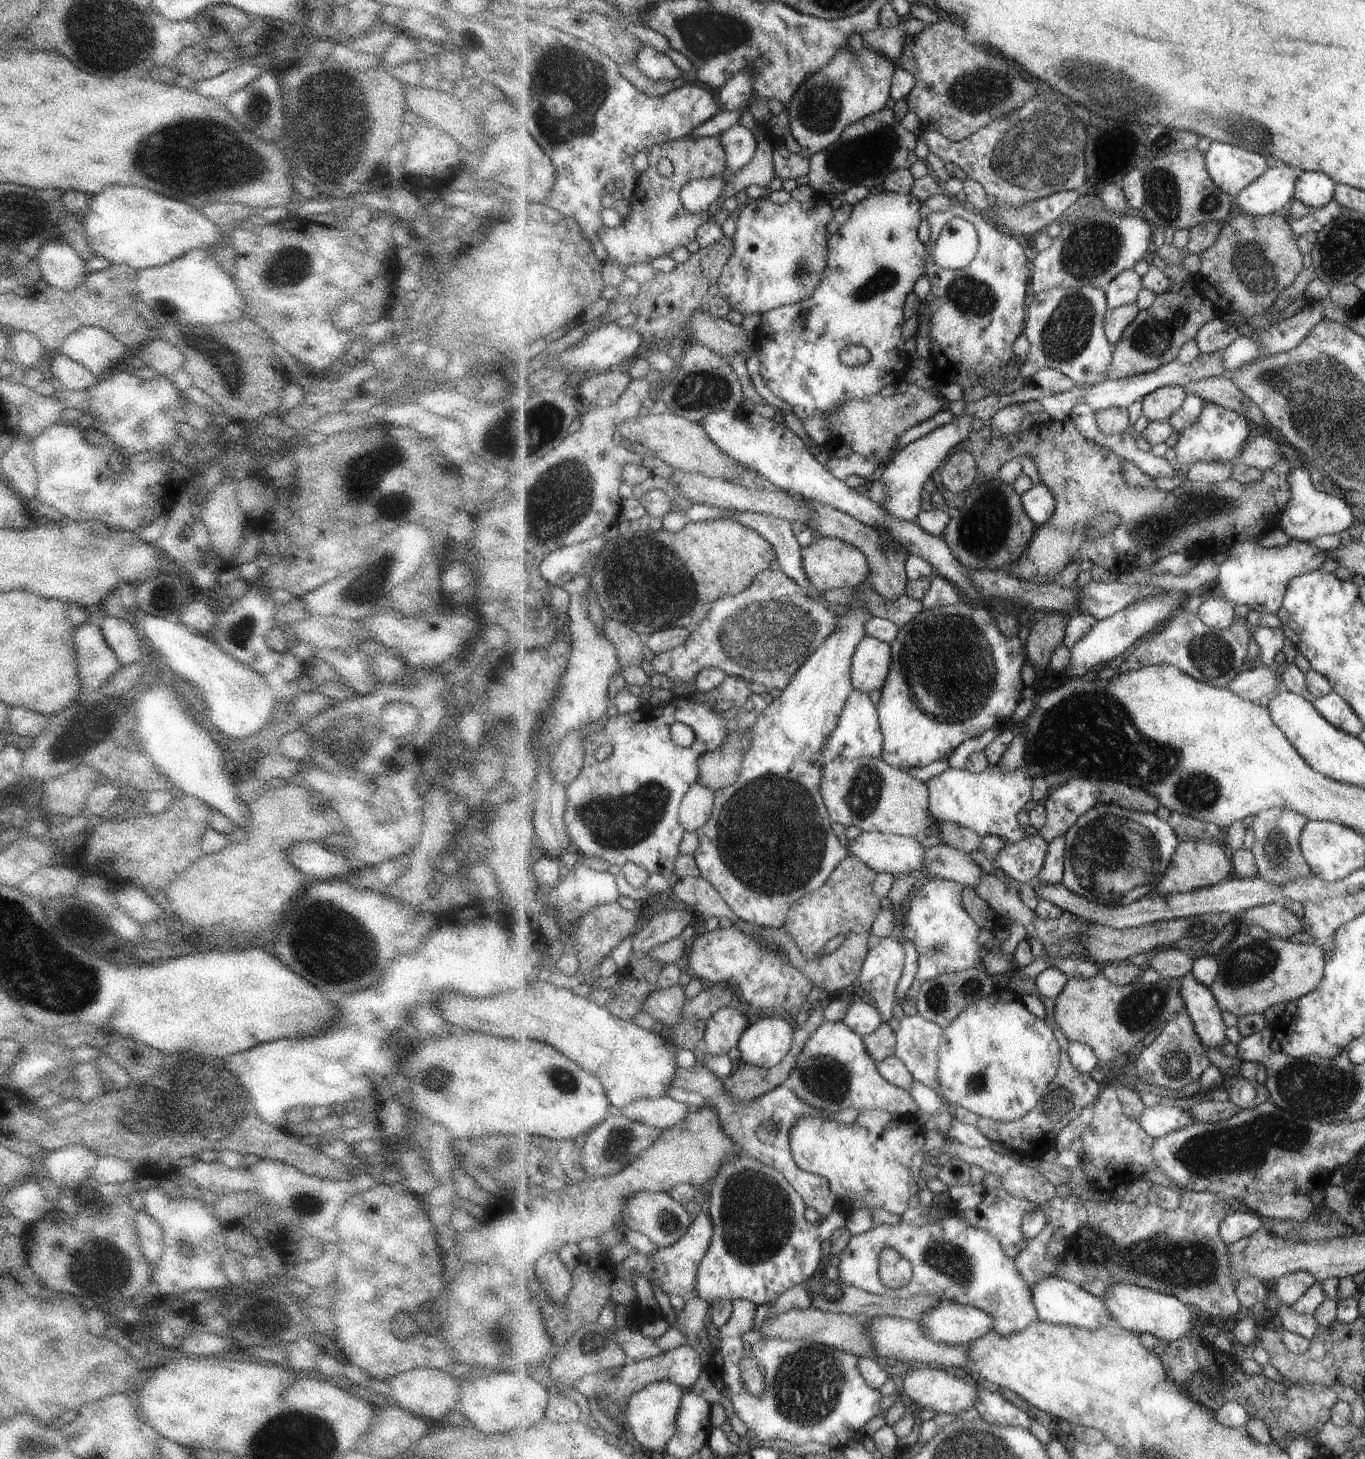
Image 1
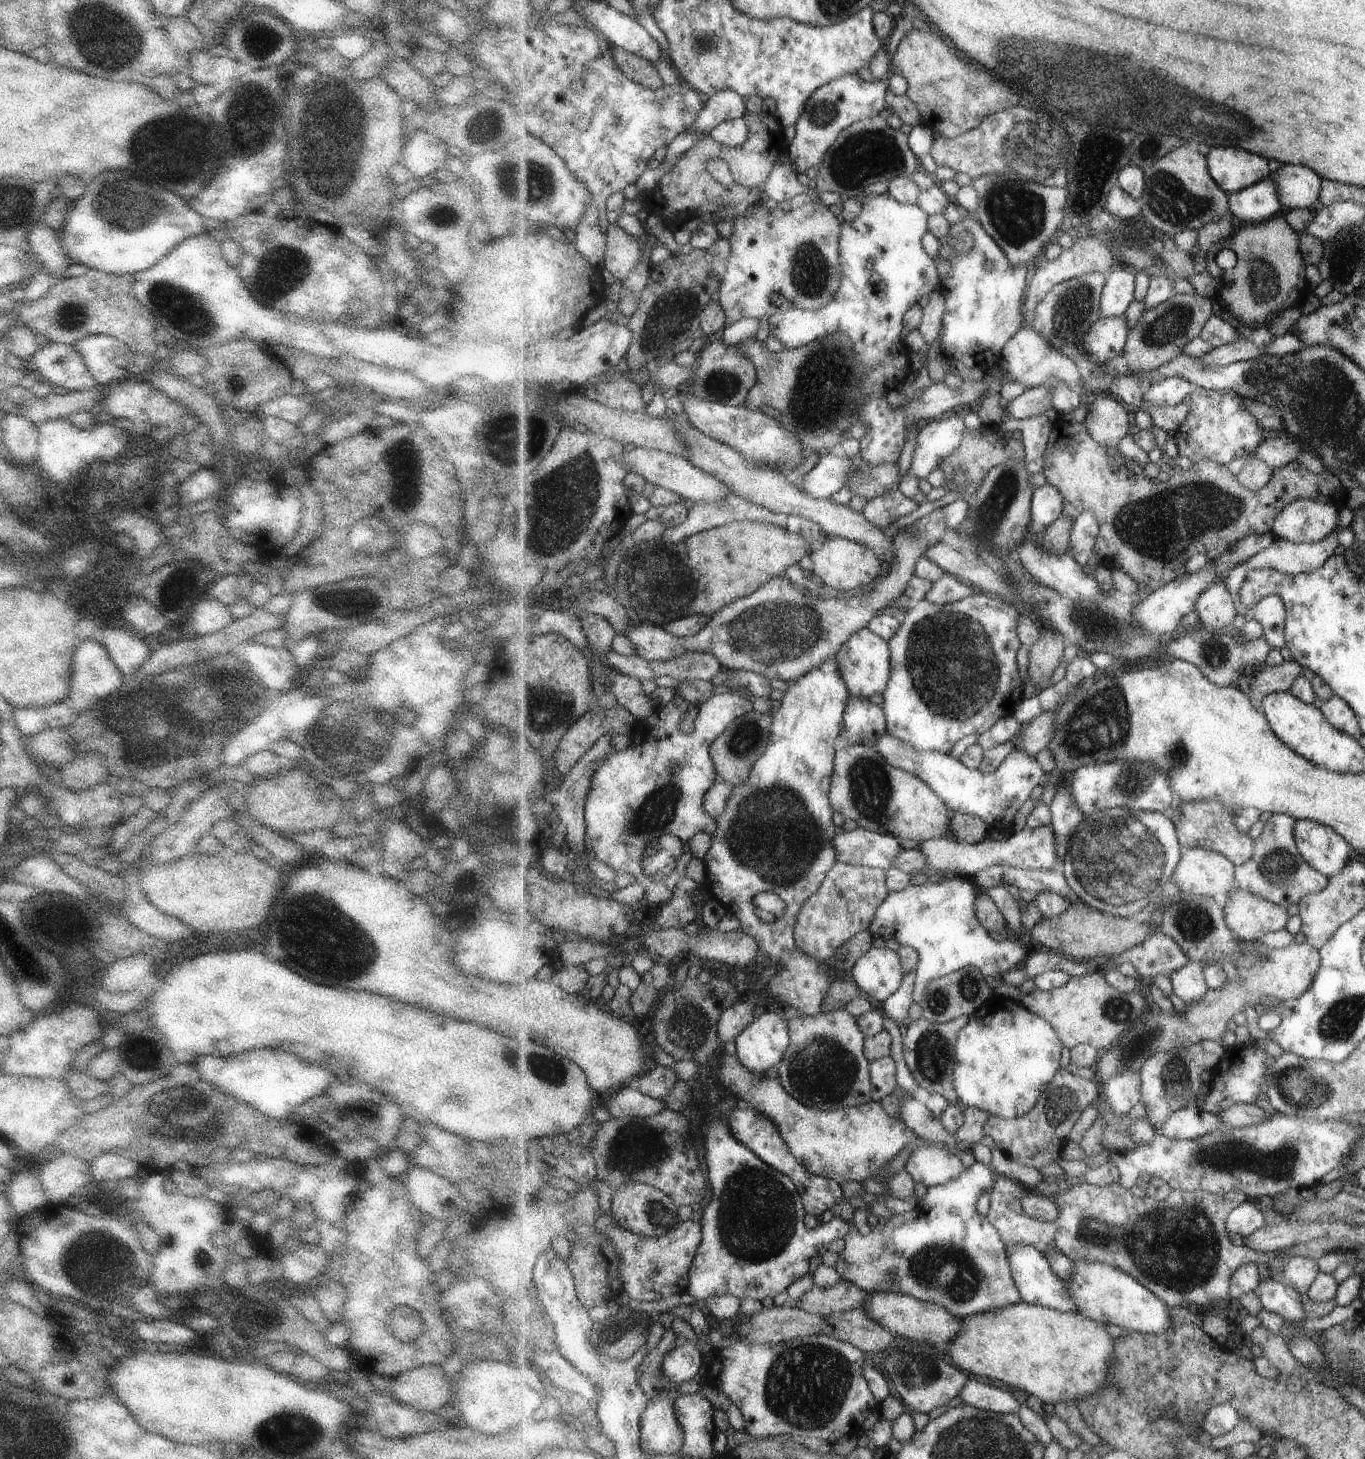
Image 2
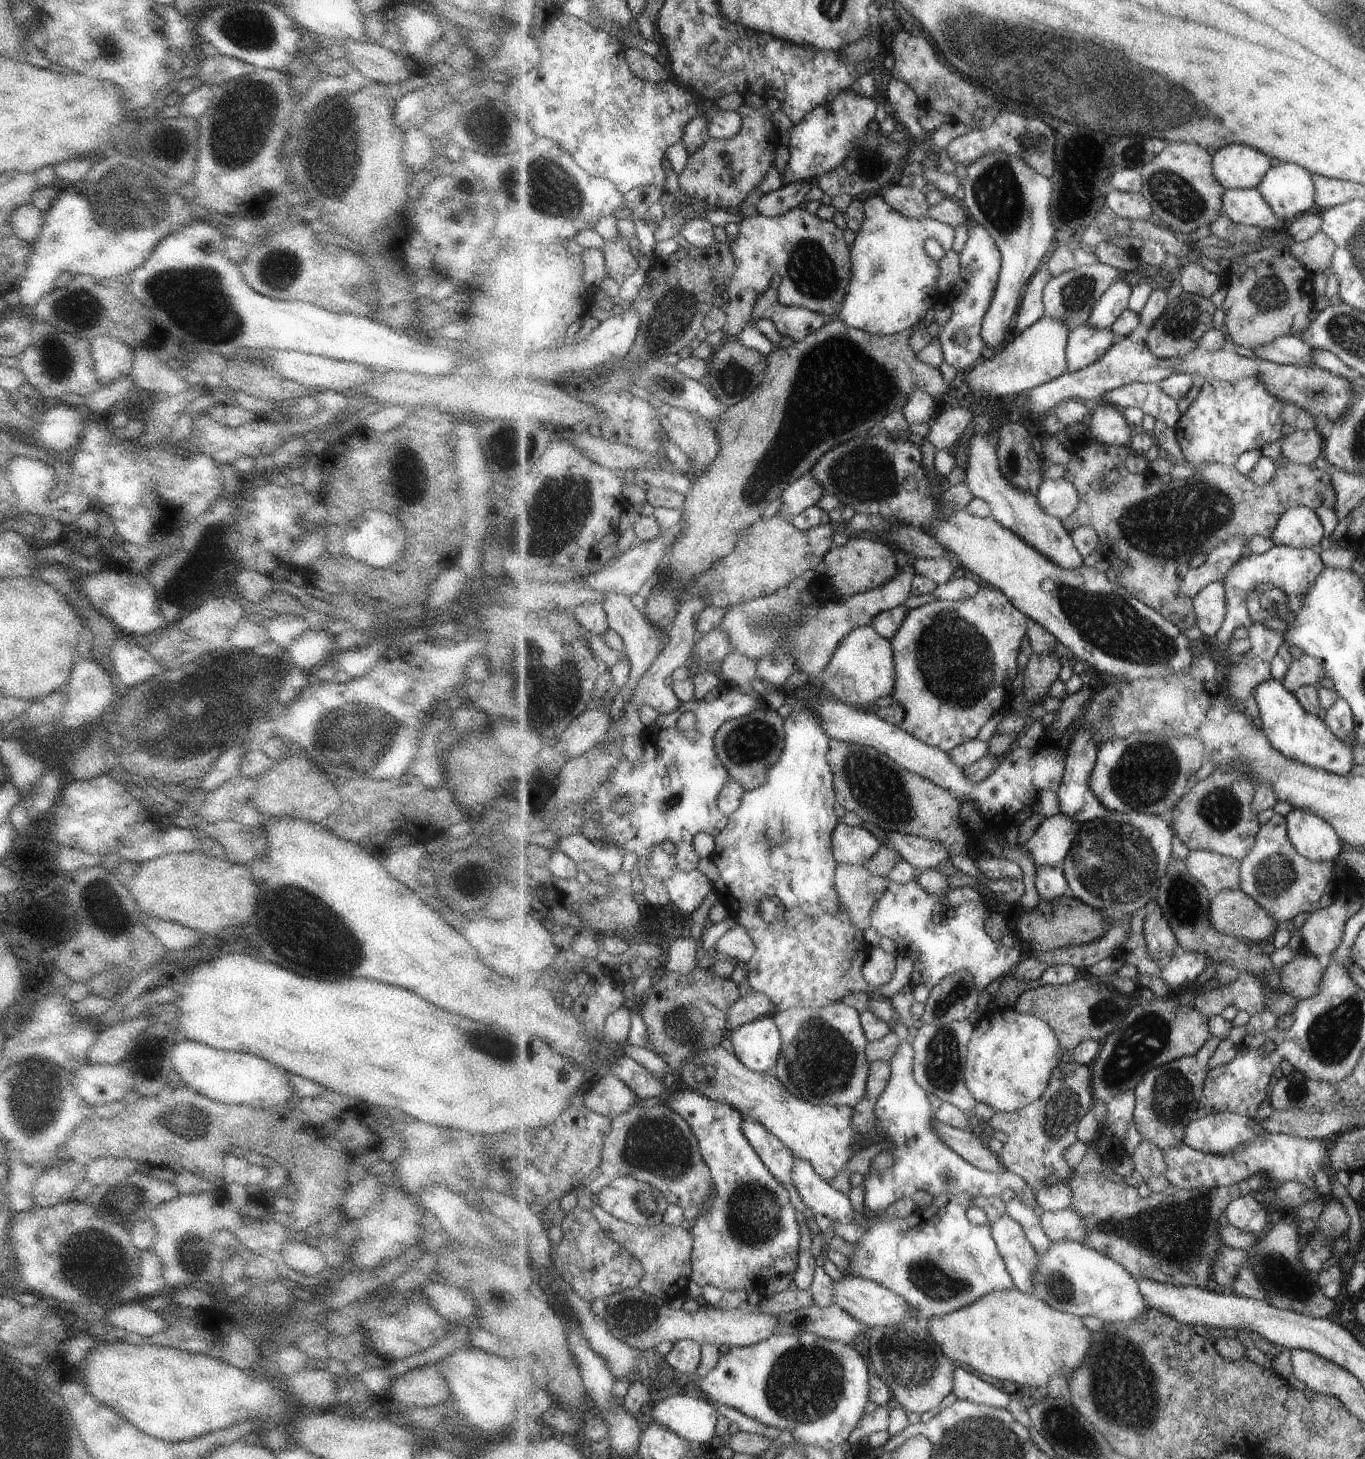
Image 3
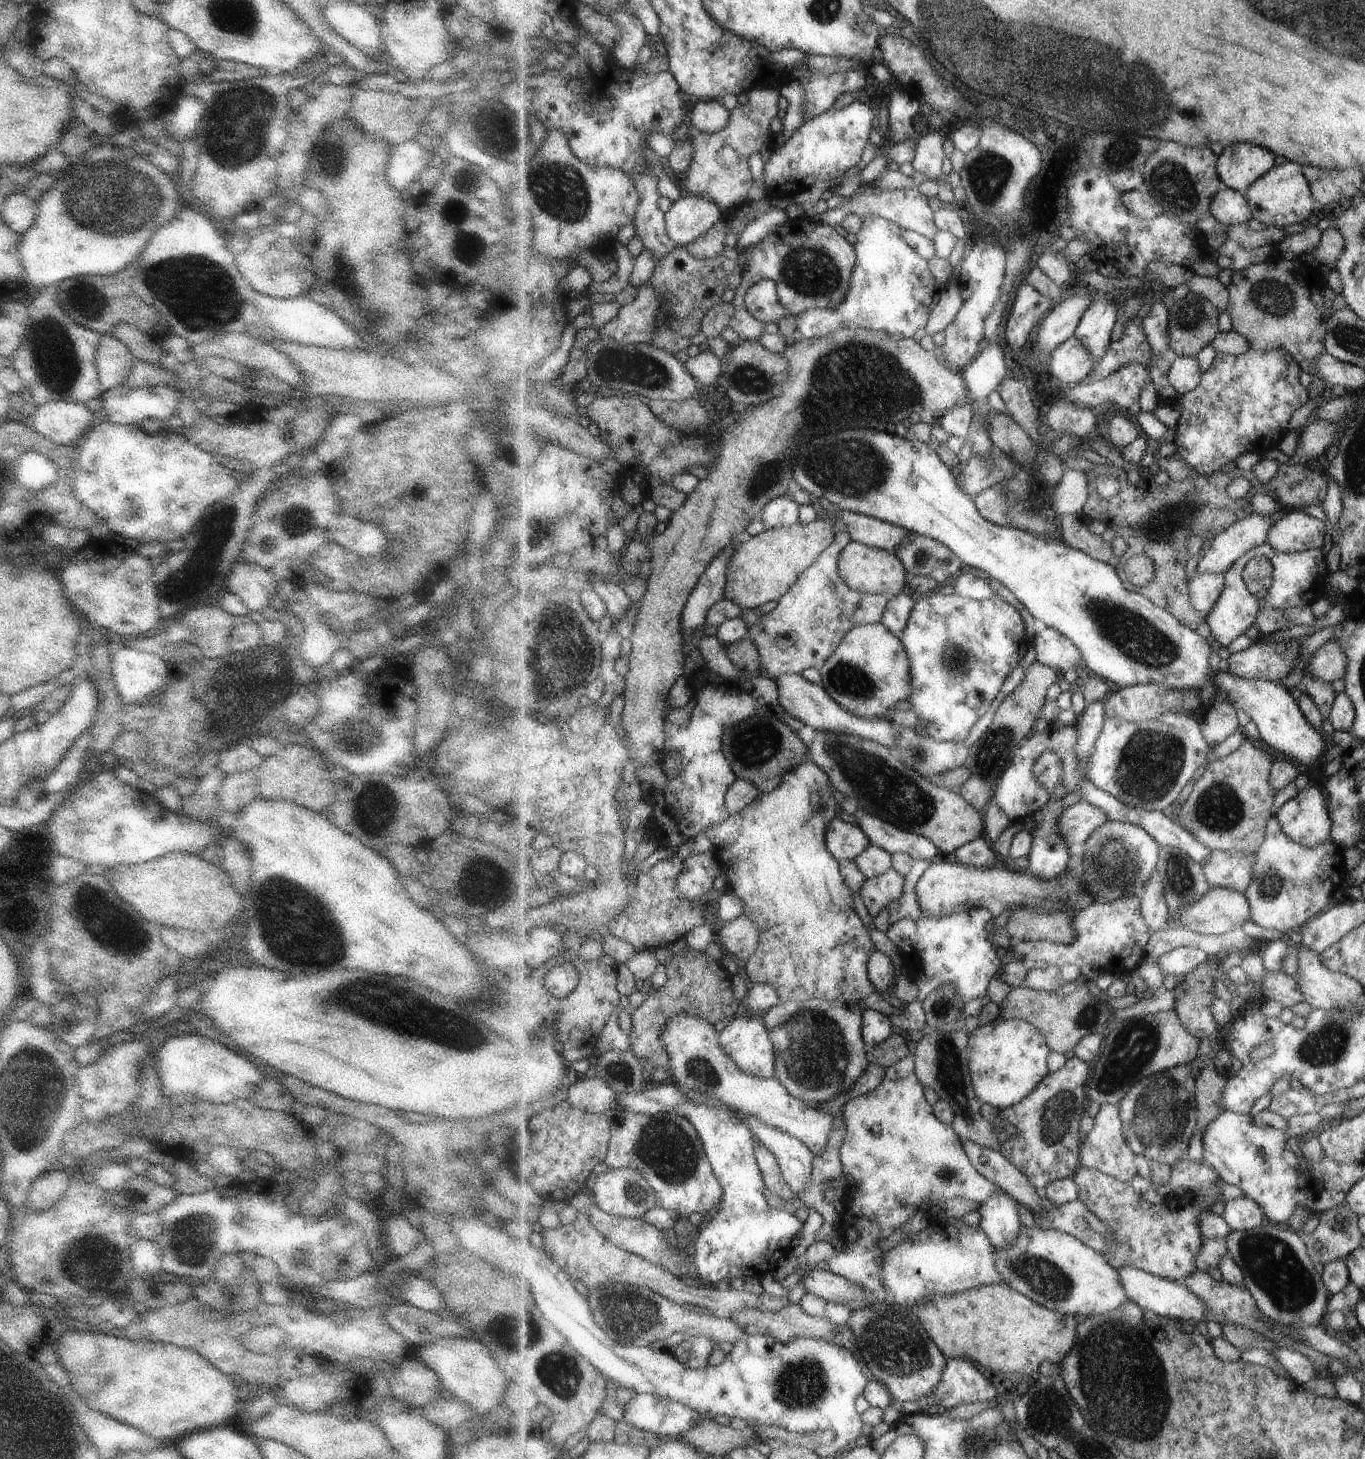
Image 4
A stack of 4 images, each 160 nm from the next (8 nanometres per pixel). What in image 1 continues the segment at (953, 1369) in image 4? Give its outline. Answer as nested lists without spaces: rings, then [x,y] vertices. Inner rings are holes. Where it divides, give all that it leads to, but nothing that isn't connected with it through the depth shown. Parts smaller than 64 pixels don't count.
[[[985,1389],[979,1390],[974,1407],[987,1422],[1026,1429],[1030,1427],[1031,1419],[1029,1414],[1023,1412],[1013,1402],[1009,1402],[1007,1398],[1003,1398],[999,1391],[989,1392],[989,1390]]]

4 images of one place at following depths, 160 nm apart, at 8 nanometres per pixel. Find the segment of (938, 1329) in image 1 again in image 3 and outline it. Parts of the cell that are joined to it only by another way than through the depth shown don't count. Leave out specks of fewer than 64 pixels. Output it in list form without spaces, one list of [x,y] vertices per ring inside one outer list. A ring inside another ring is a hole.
[[[844,1275],[841,1280],[833,1283],[832,1291],[835,1305],[870,1327],[885,1328],[899,1324],[903,1319],[915,1317],[910,1304],[902,1296],[877,1281],[859,1275]]]

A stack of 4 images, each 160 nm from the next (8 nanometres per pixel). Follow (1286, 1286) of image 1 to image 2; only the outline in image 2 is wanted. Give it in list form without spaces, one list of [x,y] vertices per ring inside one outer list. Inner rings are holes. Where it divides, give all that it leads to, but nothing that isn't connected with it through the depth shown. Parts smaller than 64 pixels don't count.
[[[1297,1255],[1289,1258],[1289,1261],[1281,1265],[1280,1271],[1286,1278],[1285,1284],[1289,1288],[1295,1289],[1303,1297],[1319,1276],[1320,1268],[1314,1258]]]

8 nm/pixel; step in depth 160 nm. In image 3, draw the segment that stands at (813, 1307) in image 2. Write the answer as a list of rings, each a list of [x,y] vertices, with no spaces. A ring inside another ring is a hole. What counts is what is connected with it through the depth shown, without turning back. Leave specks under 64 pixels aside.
[[[796,1286],[795,1290],[781,1291],[779,1294],[765,1295],[757,1306],[753,1306],[764,1313],[771,1313],[779,1318],[787,1314],[814,1304],[810,1290],[803,1290]]]

